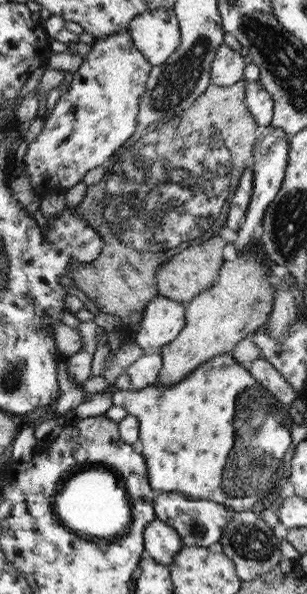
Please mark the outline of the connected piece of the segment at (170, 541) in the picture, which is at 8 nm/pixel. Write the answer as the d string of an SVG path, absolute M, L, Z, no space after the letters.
M158 518L146 527L145 542L149 557L167 567L183 546L177 531Z

